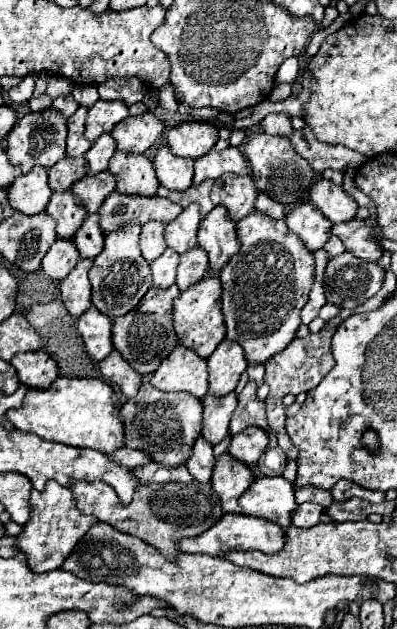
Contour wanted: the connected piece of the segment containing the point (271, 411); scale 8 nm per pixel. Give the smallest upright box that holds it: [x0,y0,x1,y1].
[265,325,337,459]

